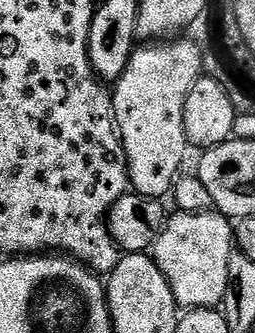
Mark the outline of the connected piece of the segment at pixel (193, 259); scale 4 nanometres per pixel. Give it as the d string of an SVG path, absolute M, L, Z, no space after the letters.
M218 212L172 213L153 247L156 266L168 281L177 306L184 311L222 307L229 284L229 260L232 253L232 219Z

